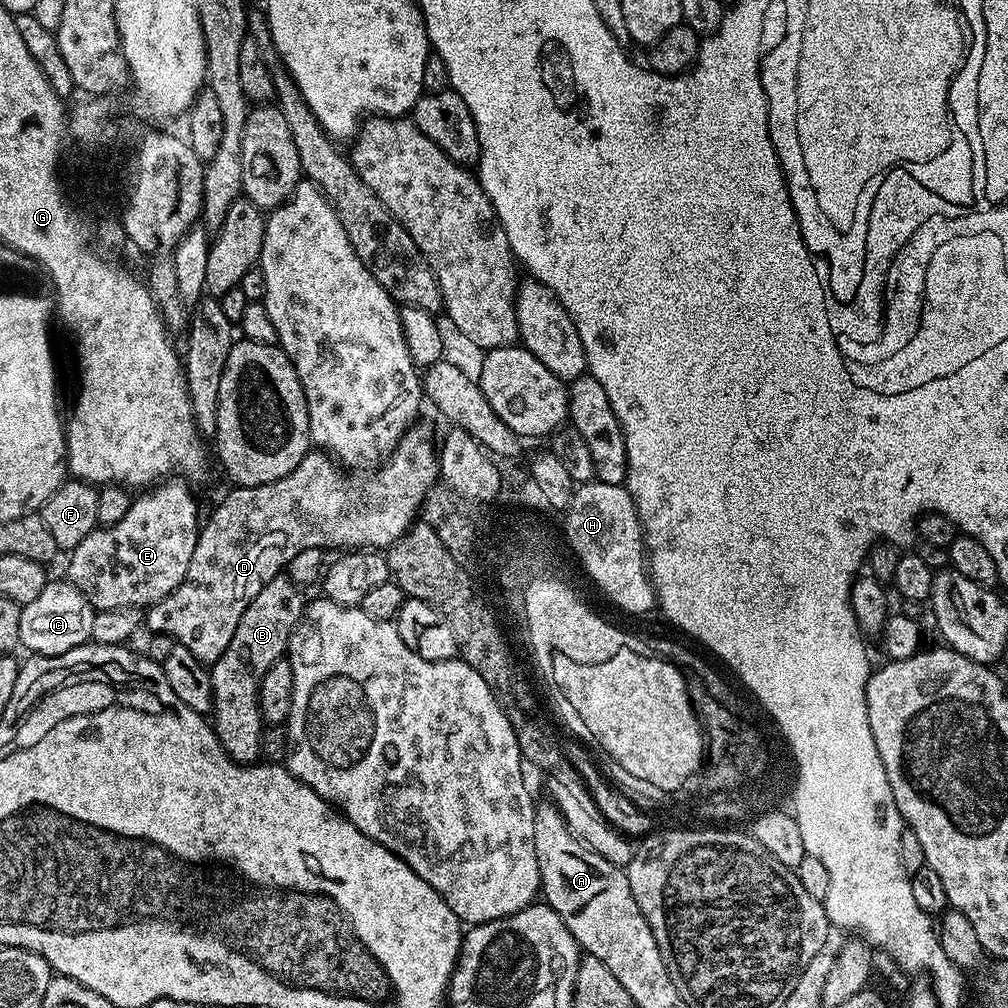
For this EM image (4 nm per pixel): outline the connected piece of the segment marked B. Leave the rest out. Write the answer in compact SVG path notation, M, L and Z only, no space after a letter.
M287 575L274 577L246 606L230 646L210 665L212 674L212 711L210 723L216 730L218 742L226 754L239 764L255 764L261 759L260 747L266 727L260 707L258 690L262 686L262 677L276 660L287 653L288 639L292 637L300 617L304 615L306 596L303 596L301 585L289 580Z

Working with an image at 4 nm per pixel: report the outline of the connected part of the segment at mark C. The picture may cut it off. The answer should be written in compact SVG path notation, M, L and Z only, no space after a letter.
M64 578L53 579L44 587L42 594L34 598L34 602L23 605L20 643L37 656L66 654L66 650L74 650L78 645L91 641L93 615L88 599L71 582Z

